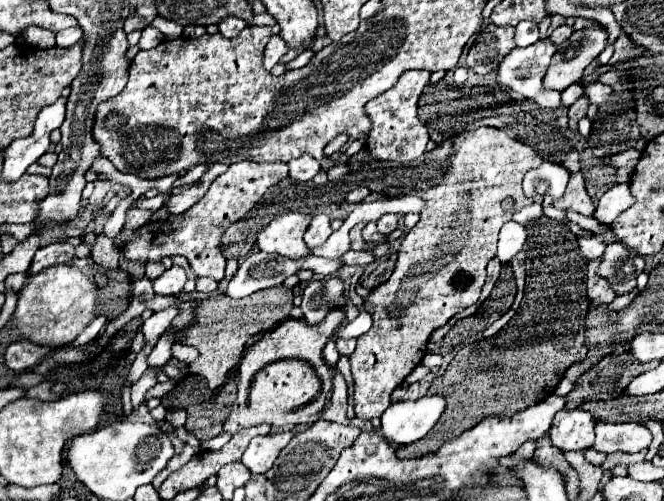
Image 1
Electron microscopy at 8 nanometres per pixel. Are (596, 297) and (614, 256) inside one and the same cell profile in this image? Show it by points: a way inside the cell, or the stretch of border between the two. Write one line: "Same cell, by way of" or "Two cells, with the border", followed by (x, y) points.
Two cells, with the border (601, 258), (602, 263), (598, 268), (599, 277), (606, 278), (606, 280), (611, 284), (611, 289), (614, 289), (617, 295)

